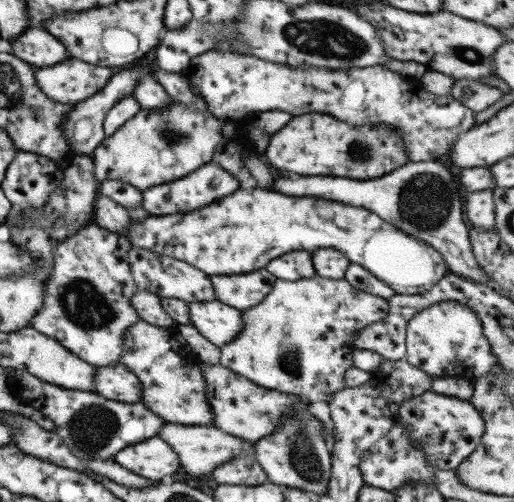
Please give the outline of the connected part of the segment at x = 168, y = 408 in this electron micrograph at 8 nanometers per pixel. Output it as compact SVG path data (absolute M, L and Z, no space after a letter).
M141 320L126 333L126 346L119 358L143 385L141 402L166 422L183 425L213 425L213 409L207 401L207 382L201 359L171 327L152 326Z

